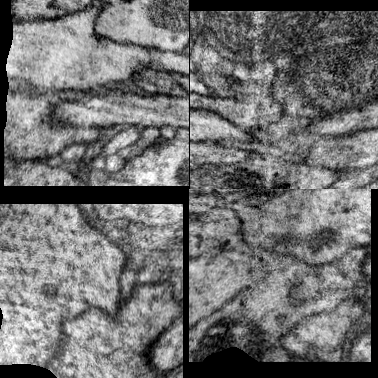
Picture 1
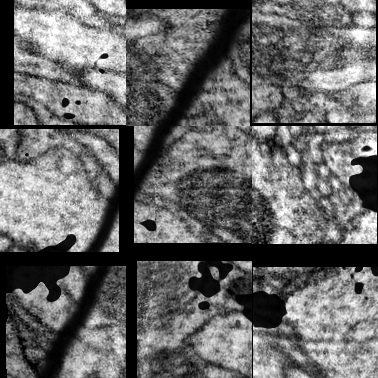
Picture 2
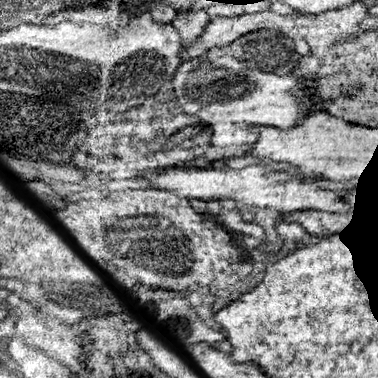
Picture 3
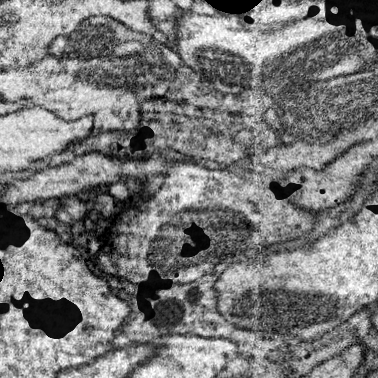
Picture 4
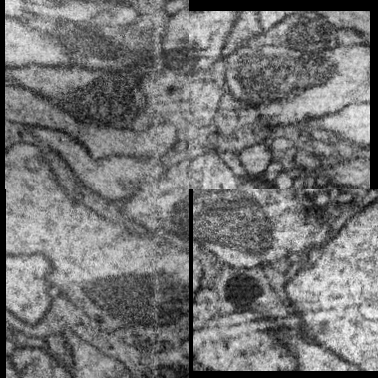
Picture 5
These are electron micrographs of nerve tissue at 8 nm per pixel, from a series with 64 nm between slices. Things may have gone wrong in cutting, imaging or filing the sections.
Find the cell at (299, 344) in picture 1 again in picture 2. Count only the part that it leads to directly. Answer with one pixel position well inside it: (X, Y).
(78, 362)

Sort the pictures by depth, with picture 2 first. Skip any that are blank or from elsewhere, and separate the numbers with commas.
2, 5, 4, 3, 1

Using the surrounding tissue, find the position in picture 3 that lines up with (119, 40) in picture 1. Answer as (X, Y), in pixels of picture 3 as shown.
(263, 118)

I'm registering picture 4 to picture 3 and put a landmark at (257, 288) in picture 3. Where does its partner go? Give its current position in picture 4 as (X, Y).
(97, 277)

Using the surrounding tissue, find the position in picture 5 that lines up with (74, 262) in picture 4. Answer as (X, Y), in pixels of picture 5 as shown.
(341, 235)

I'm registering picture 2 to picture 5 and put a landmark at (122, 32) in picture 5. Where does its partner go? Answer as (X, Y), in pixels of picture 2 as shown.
(154, 41)

